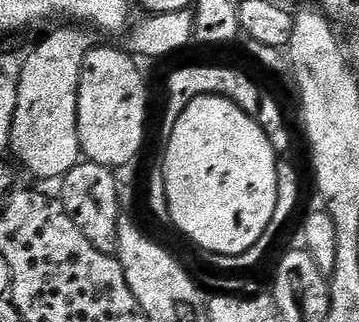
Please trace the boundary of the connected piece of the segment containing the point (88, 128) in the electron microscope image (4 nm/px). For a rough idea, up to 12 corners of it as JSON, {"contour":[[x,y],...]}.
{"contour":[[96,47],[79,76],[79,147],[127,165],[143,149],[147,85],[130,52]]}

